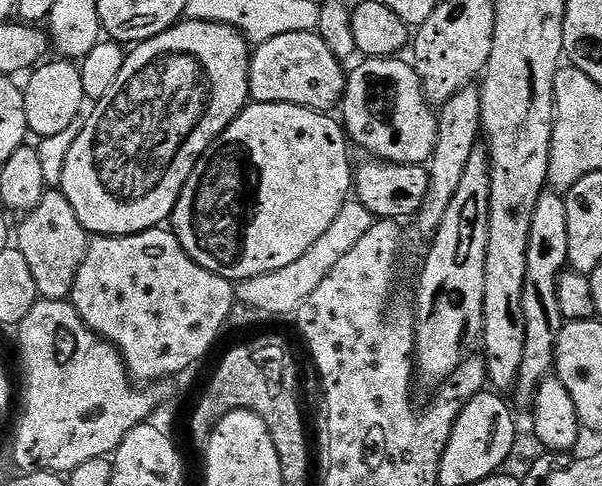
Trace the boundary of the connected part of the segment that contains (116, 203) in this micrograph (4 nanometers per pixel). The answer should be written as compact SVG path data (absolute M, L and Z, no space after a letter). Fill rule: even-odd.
M189 20L178 21L166 31L160 32L159 35L144 39L127 53L124 68L120 68L120 77L116 79L116 84L112 84L112 92L108 92L108 96L100 99L93 107L94 111L88 114L84 124L84 132L80 132L76 144L72 144L71 150L68 151L68 160L64 163L64 176L60 189L68 200L68 204L72 204L80 224L86 231L94 236L139 234L145 230L161 227L165 223L162 221L165 218L167 221L173 215L184 184L188 184L188 176L192 176L196 164L204 156L206 149L230 127L232 120L240 117L251 101L250 89L248 88L251 53L251 47L242 37L241 32L234 30L231 26L225 26L219 22L191 22Z

